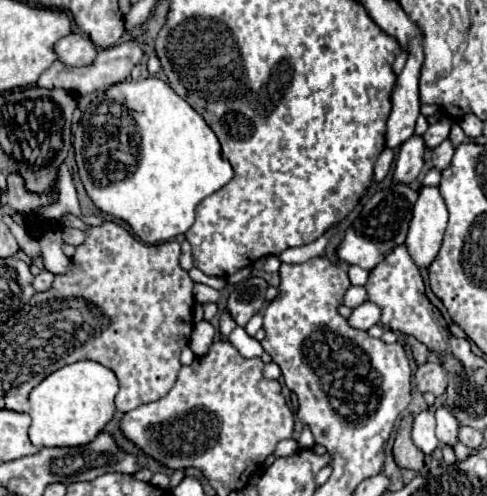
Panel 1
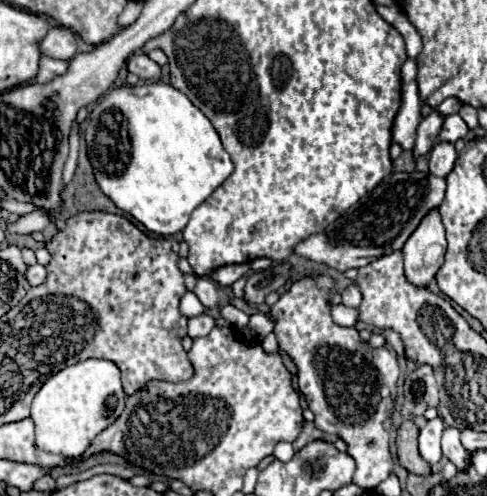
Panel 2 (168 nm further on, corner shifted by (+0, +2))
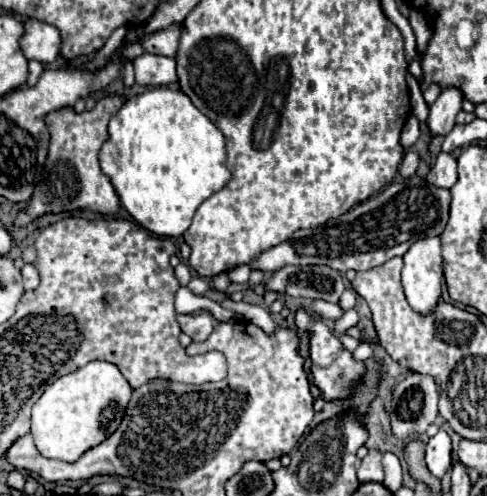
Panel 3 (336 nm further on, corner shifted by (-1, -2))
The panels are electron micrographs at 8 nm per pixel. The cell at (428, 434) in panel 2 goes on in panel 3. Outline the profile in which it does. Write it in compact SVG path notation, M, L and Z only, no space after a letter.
M439 430L433 438L429 438L425 462L427 462L429 472L437 478L441 478L449 470L449 466L451 466L451 438L445 430Z

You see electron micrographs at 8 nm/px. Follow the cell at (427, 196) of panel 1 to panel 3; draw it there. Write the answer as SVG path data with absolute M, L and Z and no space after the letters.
M433 236L417 240L403 256L403 262L405 266L401 282L409 306L421 314L431 312L441 296L443 280L441 238Z

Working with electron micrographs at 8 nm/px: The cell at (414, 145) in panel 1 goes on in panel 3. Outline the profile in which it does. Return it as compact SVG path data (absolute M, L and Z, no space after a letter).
M445 88L435 104L429 108L427 118L427 130L431 136L445 136L455 126L455 116L461 110L463 94L459 94L459 88Z

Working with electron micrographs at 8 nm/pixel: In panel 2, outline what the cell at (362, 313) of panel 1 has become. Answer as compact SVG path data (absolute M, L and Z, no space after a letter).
M332 304L332 318L338 326L354 326L358 322L358 310L344 304Z

